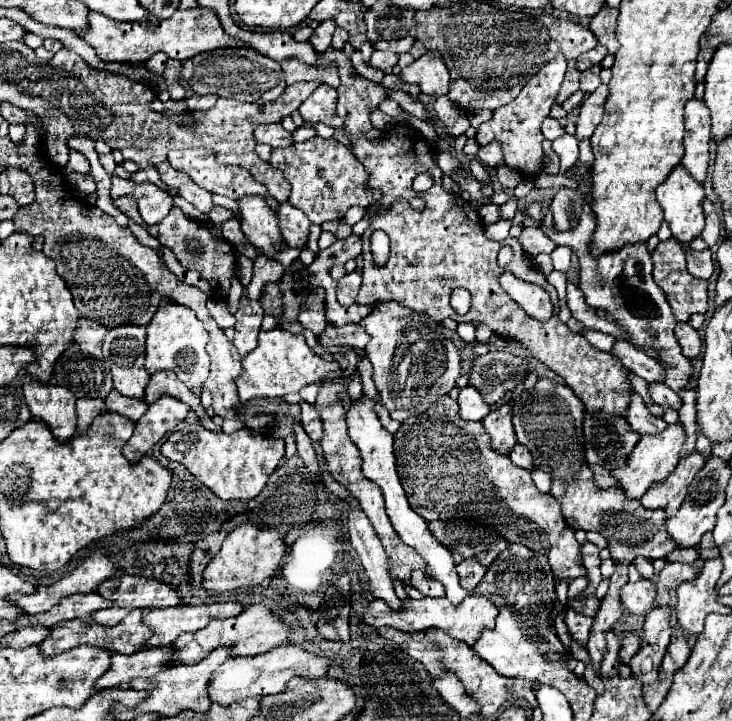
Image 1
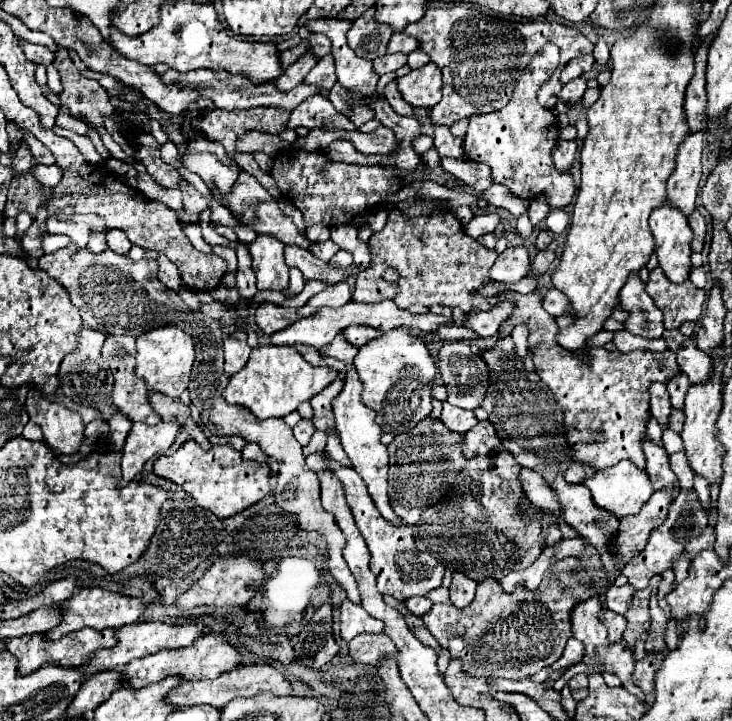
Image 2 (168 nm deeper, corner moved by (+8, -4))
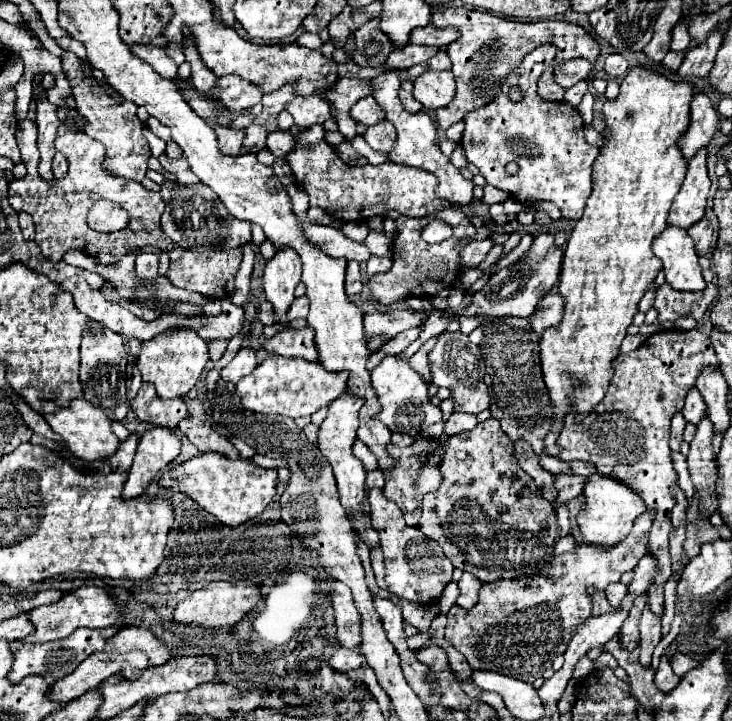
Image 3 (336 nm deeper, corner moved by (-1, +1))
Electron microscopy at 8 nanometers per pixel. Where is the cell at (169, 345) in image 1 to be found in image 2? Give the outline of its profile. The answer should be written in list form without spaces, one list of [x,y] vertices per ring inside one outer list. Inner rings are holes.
[[[164,326],[150,330],[136,338],[136,376],[142,378],[150,392],[162,392],[170,398],[178,398],[190,382],[190,370],[194,364],[194,340],[190,334],[176,326]]]

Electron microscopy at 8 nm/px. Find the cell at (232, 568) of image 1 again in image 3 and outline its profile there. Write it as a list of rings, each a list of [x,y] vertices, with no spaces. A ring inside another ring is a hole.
[[[241,579],[237,583],[213,581],[207,587],[193,591],[185,601],[181,601],[175,607],[173,619],[177,623],[195,623],[195,625],[203,625],[203,627],[233,627],[251,609],[255,609],[259,601],[261,601],[261,587],[255,585],[251,579]]]

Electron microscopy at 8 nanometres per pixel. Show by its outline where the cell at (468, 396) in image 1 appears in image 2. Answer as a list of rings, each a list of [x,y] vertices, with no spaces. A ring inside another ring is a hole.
[[[442,402],[442,406],[444,406],[444,408],[442,408],[440,420],[444,422],[446,428],[450,428],[450,430],[454,430],[454,432],[458,432],[458,434],[466,434],[472,426],[478,424],[474,412],[456,408],[456,406],[448,404],[448,402]]]

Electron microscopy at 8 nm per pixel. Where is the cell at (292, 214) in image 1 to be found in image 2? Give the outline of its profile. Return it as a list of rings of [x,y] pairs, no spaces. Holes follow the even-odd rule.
[[[286,246],[284,254],[286,254],[286,264],[296,266],[304,274],[306,280],[322,280],[326,284],[336,284],[336,282],[346,280],[346,274],[342,268],[332,268],[330,262],[318,260],[308,250]]]

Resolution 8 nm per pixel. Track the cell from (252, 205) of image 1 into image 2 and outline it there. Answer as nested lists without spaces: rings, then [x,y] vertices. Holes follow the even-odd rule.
[[[258,234],[256,242],[248,244],[252,254],[252,270],[258,290],[284,290],[288,286],[288,266],[284,262],[284,244],[274,236]]]

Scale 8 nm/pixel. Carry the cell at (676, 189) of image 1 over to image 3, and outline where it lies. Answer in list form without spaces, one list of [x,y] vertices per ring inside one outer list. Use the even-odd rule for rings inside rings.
[[[665,227],[651,245],[653,253],[663,261],[665,279],[677,291],[705,289],[695,243],[683,227]]]

